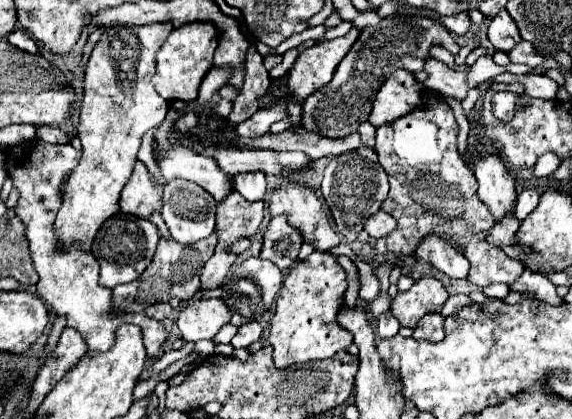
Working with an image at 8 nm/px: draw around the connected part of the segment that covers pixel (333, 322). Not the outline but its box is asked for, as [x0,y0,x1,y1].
[269,251,353,369]

